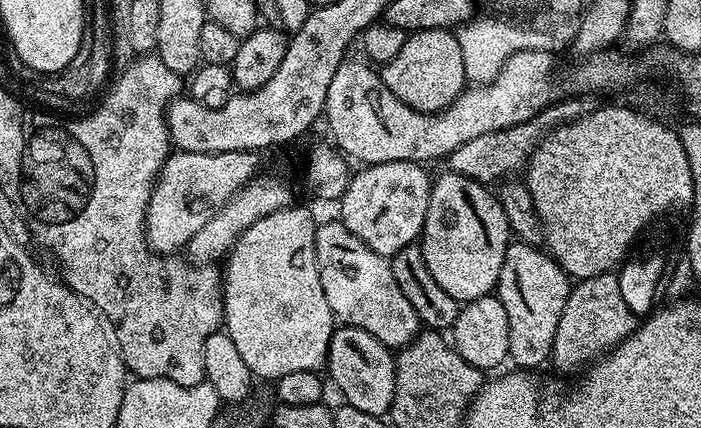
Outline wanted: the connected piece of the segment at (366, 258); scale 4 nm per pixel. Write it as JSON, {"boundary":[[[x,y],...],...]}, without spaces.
{"boundary":[[[332,218],[317,223],[314,250],[318,262],[318,274],[322,282],[322,294],[330,302],[333,317],[341,325],[366,330],[378,342],[390,350],[405,348],[415,336],[420,335],[422,325],[414,306],[406,299],[406,294],[398,290],[394,282],[391,263],[379,256],[362,238],[350,234],[350,230],[339,219]]]}

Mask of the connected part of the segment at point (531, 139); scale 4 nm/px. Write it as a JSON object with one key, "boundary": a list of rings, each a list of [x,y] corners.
{"boundary":[[[580,94],[575,98],[561,98],[551,107],[544,108],[530,122],[510,126],[506,130],[494,130],[494,134],[481,134],[478,138],[473,138],[471,142],[465,142],[462,146],[458,146],[447,156],[447,171],[462,174],[466,178],[476,180],[479,184],[495,185],[497,182],[519,173],[516,171],[519,168],[521,171],[527,165],[532,151],[553,128],[559,128],[561,124],[568,124],[572,120],[596,111],[598,102],[595,100],[597,99],[590,94]]]}

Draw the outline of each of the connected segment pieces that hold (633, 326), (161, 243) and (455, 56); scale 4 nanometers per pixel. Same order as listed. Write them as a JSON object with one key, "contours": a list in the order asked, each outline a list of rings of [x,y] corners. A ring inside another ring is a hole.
{"contours":[[[[617,273],[594,275],[577,281],[568,293],[566,306],[555,330],[554,346],[550,362],[564,372],[570,372],[582,364],[607,355],[639,327],[640,320],[626,304],[620,290]]],[[[173,151],[156,177],[156,185],[146,206],[144,233],[153,252],[176,254],[187,249],[190,238],[214,218],[217,210],[239,188],[256,179],[261,171],[260,158],[254,152]]],[[[446,28],[411,33],[402,50],[398,50],[398,55],[390,58],[390,62],[383,64],[379,73],[394,98],[419,112],[440,112],[450,106],[450,102],[464,91],[467,81],[458,38],[455,31]]]]}

